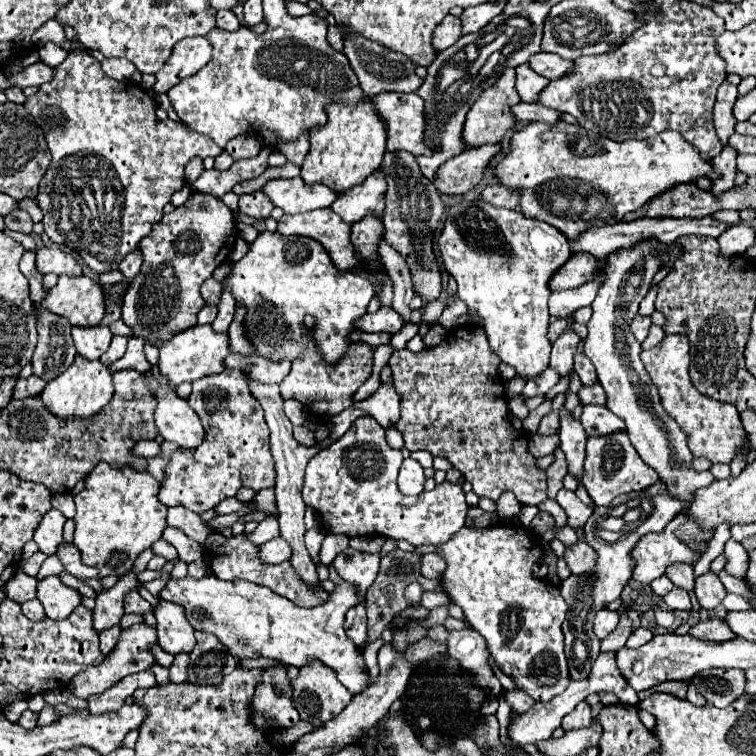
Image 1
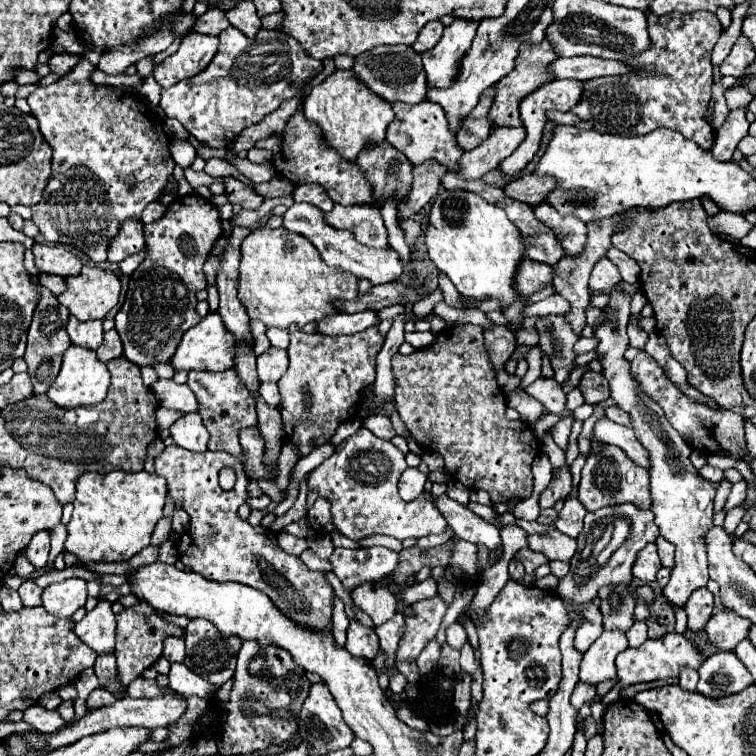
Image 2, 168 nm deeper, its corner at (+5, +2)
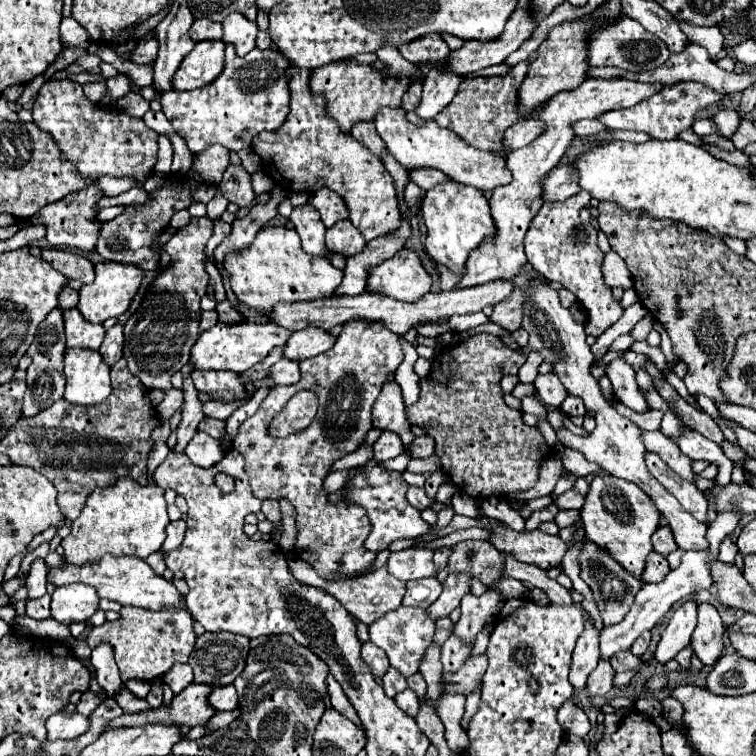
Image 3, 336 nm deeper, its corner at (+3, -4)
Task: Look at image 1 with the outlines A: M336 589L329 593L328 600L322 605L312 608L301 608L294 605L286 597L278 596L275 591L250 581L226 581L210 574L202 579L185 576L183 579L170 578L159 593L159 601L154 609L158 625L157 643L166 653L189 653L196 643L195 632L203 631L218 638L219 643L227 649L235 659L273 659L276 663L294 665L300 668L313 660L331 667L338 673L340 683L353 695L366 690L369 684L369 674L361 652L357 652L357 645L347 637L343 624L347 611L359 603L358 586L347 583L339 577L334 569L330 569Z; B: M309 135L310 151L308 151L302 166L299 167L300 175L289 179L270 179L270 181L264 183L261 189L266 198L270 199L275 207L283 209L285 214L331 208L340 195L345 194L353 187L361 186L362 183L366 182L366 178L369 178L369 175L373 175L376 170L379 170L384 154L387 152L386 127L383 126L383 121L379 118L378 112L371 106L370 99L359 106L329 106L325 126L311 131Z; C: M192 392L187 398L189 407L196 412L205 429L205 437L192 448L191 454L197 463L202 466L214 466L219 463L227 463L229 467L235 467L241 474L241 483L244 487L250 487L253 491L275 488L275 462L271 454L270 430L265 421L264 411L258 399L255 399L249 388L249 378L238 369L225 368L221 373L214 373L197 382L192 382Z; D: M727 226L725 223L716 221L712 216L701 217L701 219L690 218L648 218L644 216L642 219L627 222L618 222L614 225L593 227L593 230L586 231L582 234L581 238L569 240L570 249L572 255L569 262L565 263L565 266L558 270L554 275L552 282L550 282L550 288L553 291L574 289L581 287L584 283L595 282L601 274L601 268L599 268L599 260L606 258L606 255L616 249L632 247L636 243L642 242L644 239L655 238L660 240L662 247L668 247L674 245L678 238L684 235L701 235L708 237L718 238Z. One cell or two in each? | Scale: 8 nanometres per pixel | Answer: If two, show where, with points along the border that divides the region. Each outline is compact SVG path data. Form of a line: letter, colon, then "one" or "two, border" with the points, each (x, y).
A: two, border (160, 598), (171, 600), (180, 605), (185, 610), (187, 621), (195, 631)
B: two, border (299, 175), (307, 184), (320, 183), (329, 186), (338, 196)
C: one
D: two, border (572, 254), (580, 251), (590, 252), (598, 260)

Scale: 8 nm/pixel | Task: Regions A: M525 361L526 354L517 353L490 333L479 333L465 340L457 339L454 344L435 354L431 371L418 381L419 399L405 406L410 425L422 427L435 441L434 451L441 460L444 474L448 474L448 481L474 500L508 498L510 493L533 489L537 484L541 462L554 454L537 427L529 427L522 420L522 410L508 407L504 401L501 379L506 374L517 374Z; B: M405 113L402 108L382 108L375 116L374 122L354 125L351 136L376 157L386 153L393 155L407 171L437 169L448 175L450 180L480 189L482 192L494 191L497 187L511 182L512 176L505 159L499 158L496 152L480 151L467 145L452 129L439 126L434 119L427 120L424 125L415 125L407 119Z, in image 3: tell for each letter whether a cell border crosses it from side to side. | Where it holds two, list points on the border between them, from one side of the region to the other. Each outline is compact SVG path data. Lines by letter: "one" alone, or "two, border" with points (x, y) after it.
A: one
B: two, border (374, 122), (376, 133), (386, 146), (387, 152)

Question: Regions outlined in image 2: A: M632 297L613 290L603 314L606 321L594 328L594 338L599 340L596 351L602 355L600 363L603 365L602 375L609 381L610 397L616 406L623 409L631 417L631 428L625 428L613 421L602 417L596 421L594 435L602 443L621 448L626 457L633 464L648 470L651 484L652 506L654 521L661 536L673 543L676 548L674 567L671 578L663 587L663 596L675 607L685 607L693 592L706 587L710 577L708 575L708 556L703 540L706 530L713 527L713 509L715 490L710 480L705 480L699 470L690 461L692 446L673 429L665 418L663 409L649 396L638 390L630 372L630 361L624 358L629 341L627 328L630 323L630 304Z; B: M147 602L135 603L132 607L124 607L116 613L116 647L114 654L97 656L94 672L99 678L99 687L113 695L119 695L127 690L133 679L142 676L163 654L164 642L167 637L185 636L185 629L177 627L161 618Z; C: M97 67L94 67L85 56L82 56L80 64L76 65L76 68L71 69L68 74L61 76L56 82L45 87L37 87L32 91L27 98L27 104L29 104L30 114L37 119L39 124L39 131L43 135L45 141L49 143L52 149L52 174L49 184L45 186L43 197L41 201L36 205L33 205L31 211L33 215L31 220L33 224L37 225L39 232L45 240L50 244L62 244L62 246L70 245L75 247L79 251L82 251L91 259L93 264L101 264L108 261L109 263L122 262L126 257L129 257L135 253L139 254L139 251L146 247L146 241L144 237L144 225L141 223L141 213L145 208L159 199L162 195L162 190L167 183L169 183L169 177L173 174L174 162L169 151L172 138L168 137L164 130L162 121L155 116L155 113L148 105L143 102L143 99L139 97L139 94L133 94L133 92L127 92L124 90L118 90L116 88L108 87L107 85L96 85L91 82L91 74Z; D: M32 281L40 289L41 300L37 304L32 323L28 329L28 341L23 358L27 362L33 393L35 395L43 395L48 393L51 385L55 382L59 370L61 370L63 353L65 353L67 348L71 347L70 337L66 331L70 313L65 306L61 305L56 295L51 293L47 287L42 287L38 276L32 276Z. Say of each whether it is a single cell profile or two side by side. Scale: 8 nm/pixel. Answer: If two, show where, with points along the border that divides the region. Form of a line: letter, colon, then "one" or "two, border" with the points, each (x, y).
A: two, border (632, 427), (632, 431), (648, 451), (650, 458), (648, 469)
B: two, border (114, 654), (117, 678), (126, 686)
C: two, border (139, 220), (130, 218), (120, 223), (116, 235), (108, 243), (106, 251), (107, 260)
D: one

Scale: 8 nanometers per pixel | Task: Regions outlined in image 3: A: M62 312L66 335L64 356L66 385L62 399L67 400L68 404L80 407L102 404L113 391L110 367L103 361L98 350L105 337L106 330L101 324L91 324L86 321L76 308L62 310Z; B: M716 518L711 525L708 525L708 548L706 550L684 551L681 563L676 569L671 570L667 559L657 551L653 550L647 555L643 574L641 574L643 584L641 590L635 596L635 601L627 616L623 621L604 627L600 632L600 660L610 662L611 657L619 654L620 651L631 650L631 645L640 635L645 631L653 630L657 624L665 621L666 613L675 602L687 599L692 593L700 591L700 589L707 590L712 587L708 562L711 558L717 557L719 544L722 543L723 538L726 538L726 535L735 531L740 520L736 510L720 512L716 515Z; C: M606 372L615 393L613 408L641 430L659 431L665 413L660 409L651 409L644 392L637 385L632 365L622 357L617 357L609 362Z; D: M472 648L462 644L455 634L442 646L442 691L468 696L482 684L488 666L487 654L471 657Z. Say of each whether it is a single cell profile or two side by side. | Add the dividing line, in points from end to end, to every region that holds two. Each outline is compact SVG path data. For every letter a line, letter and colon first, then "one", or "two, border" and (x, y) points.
A: two, border (66, 348), (80, 347), (97, 350)
B: two, border (671, 570), (659, 582), (643, 583)
C: two, border (616, 401), (620, 401), (640, 413), (648, 411), (650, 408)
D: two, border (469, 655), (456, 671), (442, 674)

